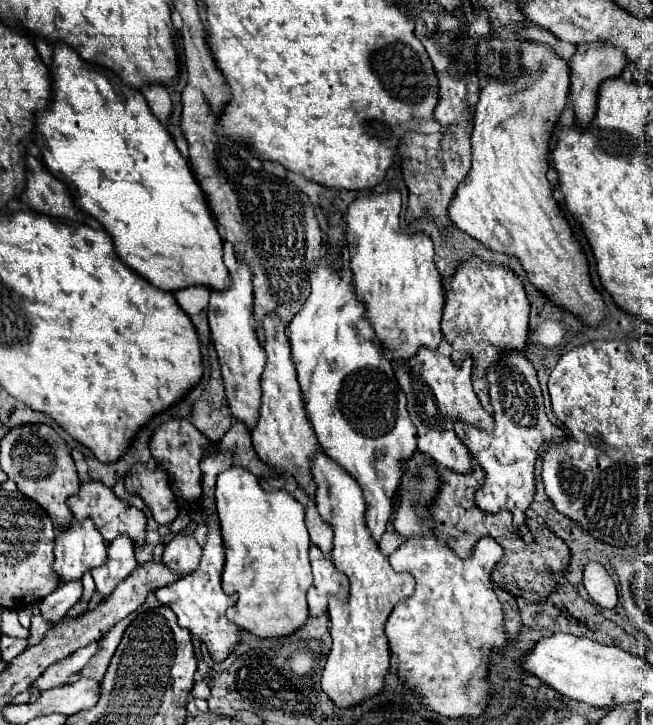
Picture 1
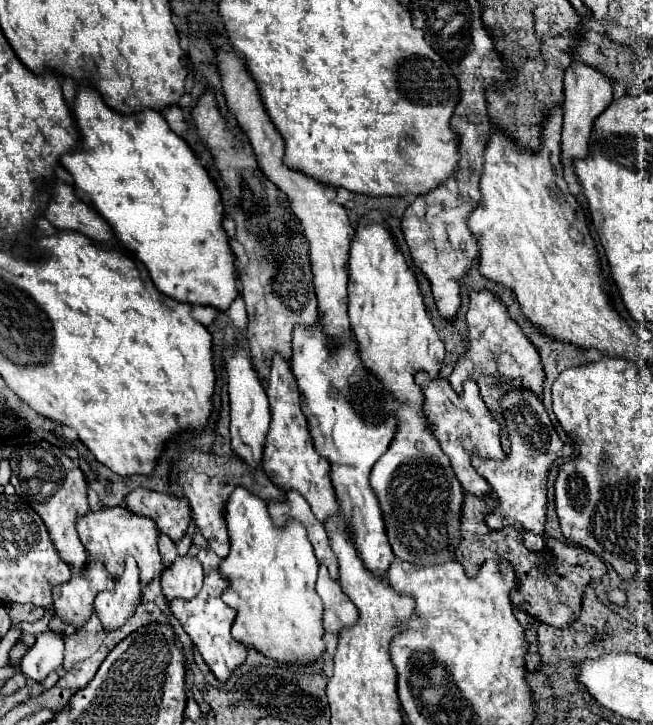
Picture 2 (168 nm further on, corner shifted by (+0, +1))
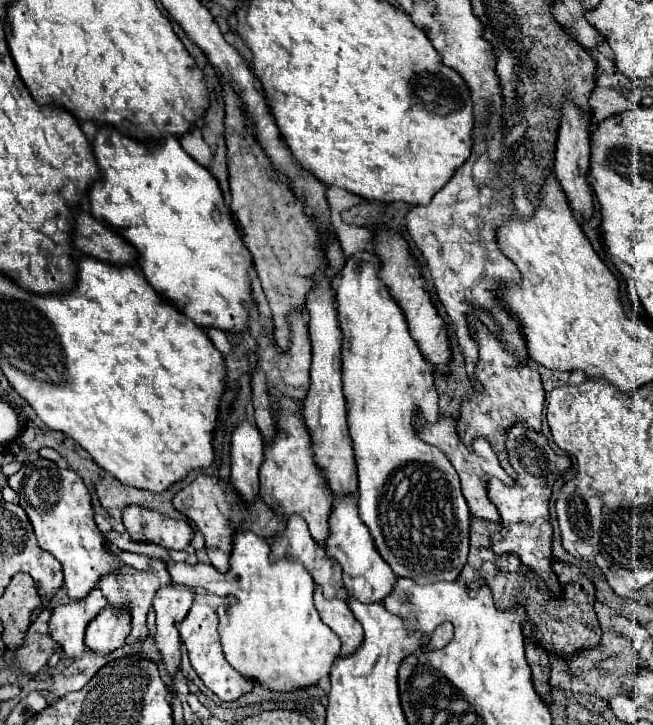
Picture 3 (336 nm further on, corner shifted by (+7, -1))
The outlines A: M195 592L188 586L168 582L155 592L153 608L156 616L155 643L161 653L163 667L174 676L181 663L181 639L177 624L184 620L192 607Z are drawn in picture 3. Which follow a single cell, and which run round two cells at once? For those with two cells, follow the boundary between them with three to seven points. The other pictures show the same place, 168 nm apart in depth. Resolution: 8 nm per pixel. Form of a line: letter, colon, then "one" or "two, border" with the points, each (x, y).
A: one

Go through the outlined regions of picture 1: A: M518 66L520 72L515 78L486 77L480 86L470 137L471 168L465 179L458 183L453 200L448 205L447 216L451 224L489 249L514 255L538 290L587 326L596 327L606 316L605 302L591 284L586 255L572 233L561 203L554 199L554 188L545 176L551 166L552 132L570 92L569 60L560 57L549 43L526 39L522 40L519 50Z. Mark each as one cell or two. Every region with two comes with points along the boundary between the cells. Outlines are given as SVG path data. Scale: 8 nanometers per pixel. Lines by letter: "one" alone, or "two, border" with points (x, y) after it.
A: one

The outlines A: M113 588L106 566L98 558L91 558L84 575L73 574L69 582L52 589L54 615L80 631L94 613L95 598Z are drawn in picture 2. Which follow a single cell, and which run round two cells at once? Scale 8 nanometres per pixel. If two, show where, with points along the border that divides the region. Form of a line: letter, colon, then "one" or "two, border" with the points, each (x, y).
A: one

